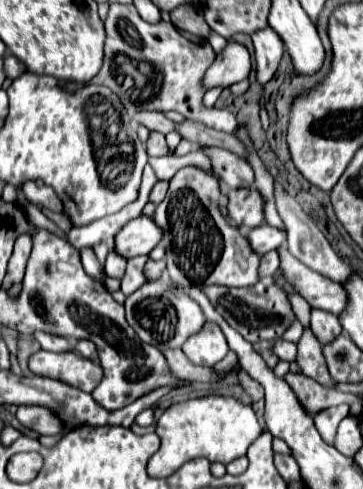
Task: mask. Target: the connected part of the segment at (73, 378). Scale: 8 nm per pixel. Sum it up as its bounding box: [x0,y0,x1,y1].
[28,351,102,391]

